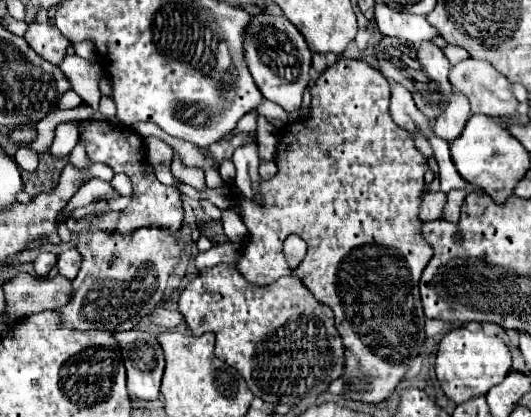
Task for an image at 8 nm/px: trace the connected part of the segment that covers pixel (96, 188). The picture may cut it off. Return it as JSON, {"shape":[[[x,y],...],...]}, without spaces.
{"shape":[[[91,179],[91,181],[87,181],[87,183],[69,199],[69,203],[65,205],[65,209],[59,213],[59,221],[57,221],[57,223],[65,221],[77,207],[85,207],[85,205],[89,205],[95,197],[101,197],[101,195],[105,195],[107,199],[115,199],[115,193],[111,193],[111,185],[107,185],[105,181],[101,181],[101,179]]]}

